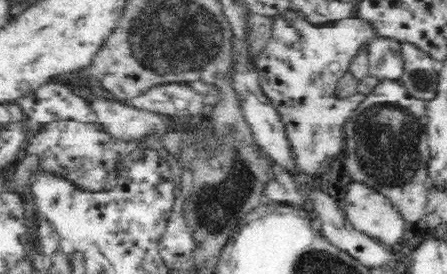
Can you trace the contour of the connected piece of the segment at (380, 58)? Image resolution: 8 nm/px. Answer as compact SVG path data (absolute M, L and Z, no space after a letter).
M377 36L368 47L368 64L369 64L369 75L381 79L400 79L403 75L403 60L401 59L401 54L399 54L399 49L401 49L400 43L391 38Z

